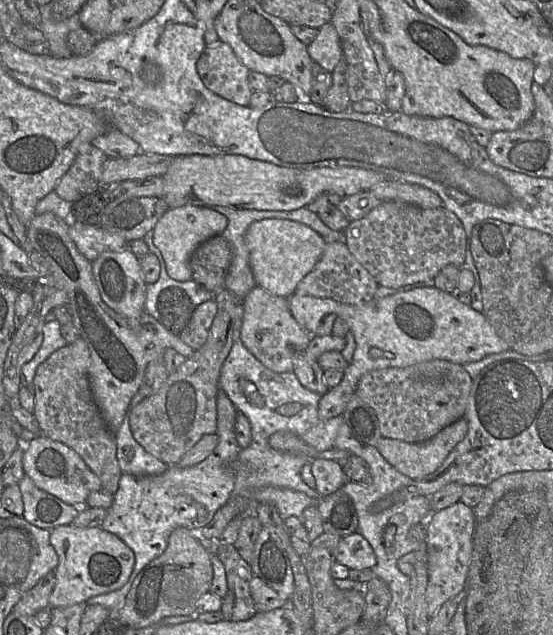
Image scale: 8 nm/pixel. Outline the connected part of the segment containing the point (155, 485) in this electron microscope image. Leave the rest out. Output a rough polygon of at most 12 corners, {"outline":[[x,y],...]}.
{"outline":[[217,398],[217,435],[199,464],[122,474],[100,527],[135,555],[123,607],[139,572],[177,528],[197,532],[233,495],[238,410]]}

